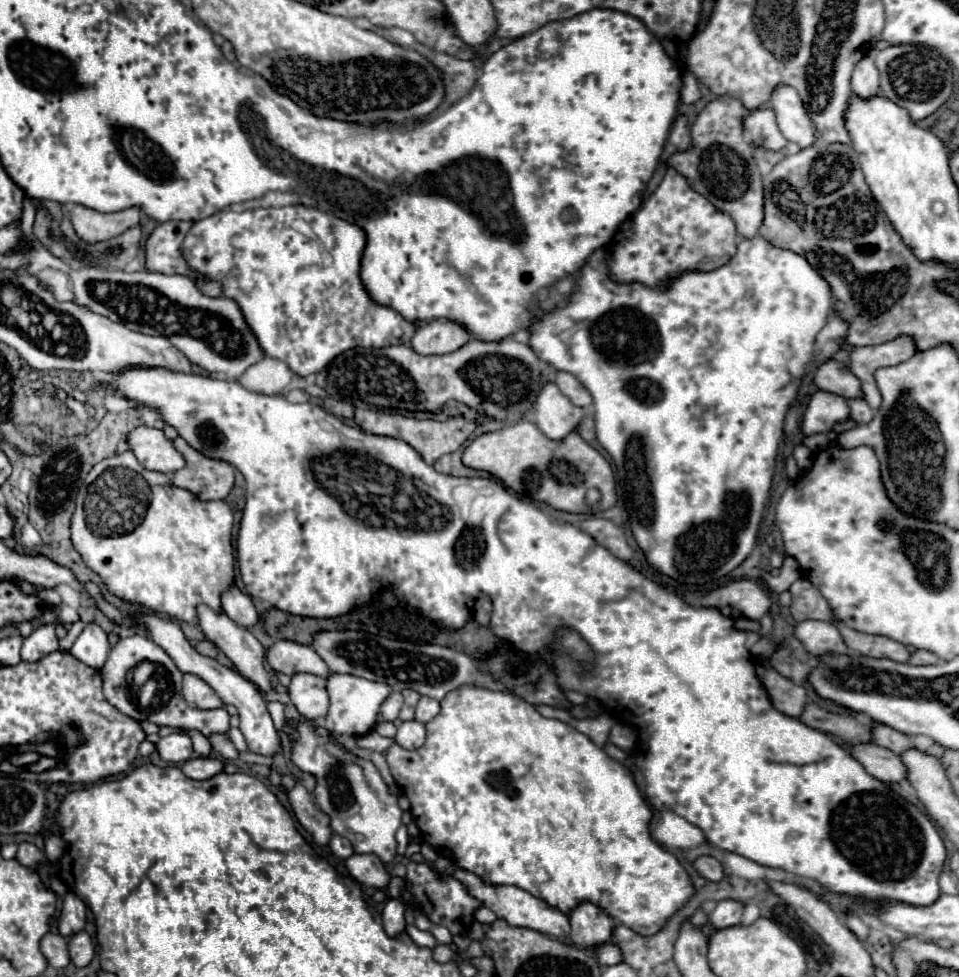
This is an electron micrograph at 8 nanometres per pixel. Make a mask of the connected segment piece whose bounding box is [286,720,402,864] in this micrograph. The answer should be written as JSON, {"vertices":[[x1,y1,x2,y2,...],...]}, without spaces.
{"vertices":[[286,720,286,724,296,730,296,738,292,738,292,762,302,772,316,778,312,794,316,804,332,818,332,830,350,838,354,852,376,854,382,862,392,862,396,856,394,834,402,824,402,810,398,806,398,798,390,794,386,782,382,780,378,768,370,760,362,760,344,750,332,732,324,726,316,726,314,720,304,720,298,724]]}

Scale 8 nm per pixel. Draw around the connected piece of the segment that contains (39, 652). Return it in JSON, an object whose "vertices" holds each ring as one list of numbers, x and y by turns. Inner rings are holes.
{"vertices":[[54,620,52,624,42,624,38,626,22,644,22,660,26,662,36,662,44,658,46,654,52,654,60,650,58,646,58,636,56,636,56,626,60,622]]}

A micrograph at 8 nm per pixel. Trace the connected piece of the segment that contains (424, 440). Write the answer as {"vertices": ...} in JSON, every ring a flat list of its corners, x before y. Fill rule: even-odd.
{"vertices":[[356,408,354,412,354,422,370,432,370,434,382,434,382,436,392,436,392,438,400,438,404,442,408,442,428,464,434,464,442,454,448,454,448,452,454,452,458,450,458,446,482,424,482,422,488,422,488,420,494,420,482,412,476,412,474,418,466,418,466,416,450,416,446,418,444,422,438,422,438,420,416,420,412,416,402,416,402,414,388,414,388,412,376,412,376,410,362,410,362,408]]}

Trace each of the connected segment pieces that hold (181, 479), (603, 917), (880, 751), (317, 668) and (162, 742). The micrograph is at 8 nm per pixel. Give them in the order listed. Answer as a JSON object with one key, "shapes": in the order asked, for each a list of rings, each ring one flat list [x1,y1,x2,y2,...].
{"shapes":[[[180,436,174,440,174,446,178,446,186,458,186,466,174,472,174,484,202,500,224,500,234,484,234,466,204,456]],[[592,902,578,904,570,914,570,928,574,934,574,944,582,942,580,948,594,946,594,942,610,940,610,934,616,926,614,918,608,916,602,908]],[[878,744,850,746,850,750,852,750,852,756,866,768,866,772,884,784,902,782,908,776,908,768,904,766,902,758,892,750,886,750]],[[276,640,268,652,266,662,282,674,298,674,298,672,310,672,310,674,322,674,328,676,330,670,322,662,322,658,314,652,312,646,298,646,296,642,282,642]],[[174,732,174,734,170,734,170,736,160,738,158,744,156,744,156,750,158,750,158,754,160,754,160,758,162,758,164,762,172,762,172,764,186,762,186,760,190,760,192,754,194,754,190,736,180,734,180,732]]]}

